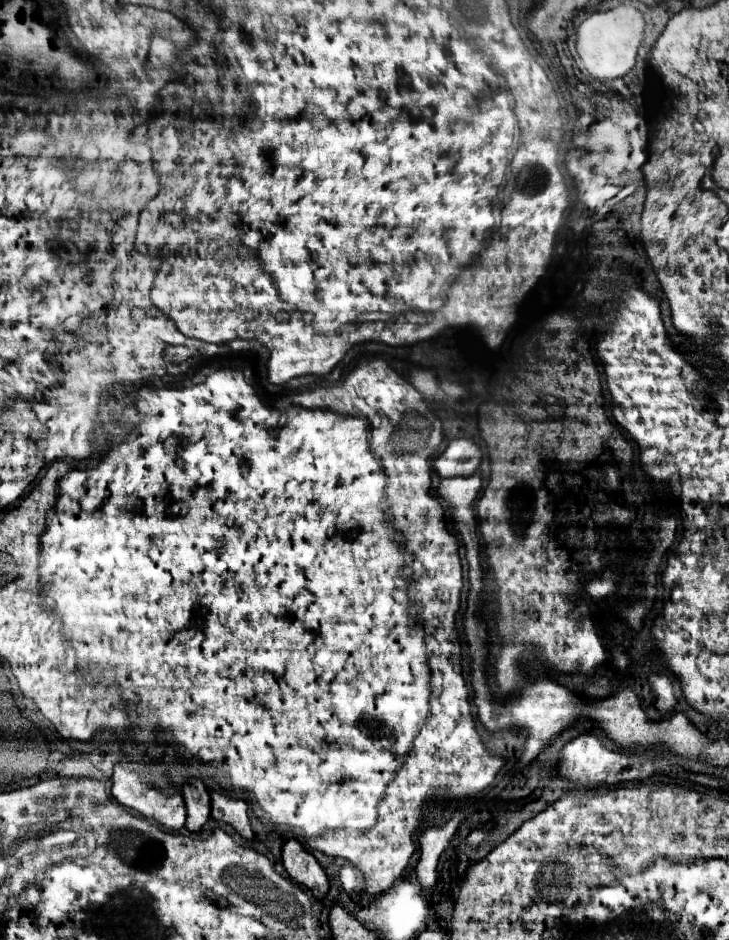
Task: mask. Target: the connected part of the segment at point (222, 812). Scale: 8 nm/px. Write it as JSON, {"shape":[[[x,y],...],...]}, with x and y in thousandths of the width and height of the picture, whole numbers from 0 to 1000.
{"shape":[[[291,843],[291,870],[316,877],[335,894],[346,894],[346,881],[340,874],[340,857],[332,851],[310,849],[307,845]]]}

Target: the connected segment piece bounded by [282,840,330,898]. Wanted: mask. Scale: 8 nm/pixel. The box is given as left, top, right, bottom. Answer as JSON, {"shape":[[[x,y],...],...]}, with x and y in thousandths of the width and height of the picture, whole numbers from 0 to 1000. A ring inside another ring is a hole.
{"shape":[[[398,894],[387,902],[387,919],[403,938],[412,938],[428,947],[433,955],[444,955],[453,947],[447,928],[439,923],[436,915],[417,904],[409,894]]]}

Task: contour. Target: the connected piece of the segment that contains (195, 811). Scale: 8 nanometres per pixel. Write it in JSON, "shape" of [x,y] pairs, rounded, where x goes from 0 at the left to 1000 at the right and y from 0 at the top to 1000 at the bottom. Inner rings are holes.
{"shape":[[[252,836],[250,843],[258,857],[255,881],[261,885],[274,885],[288,870],[288,843],[283,838],[272,840],[266,836]]]}

